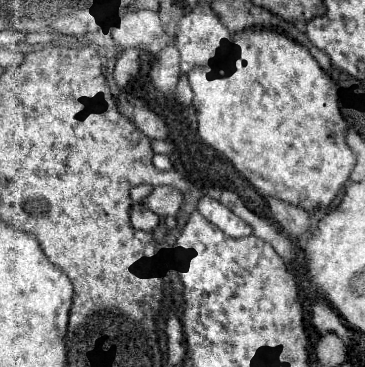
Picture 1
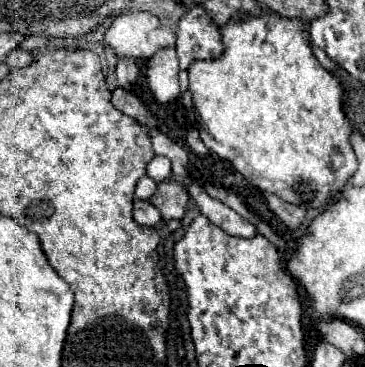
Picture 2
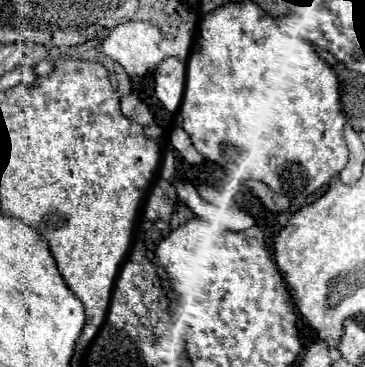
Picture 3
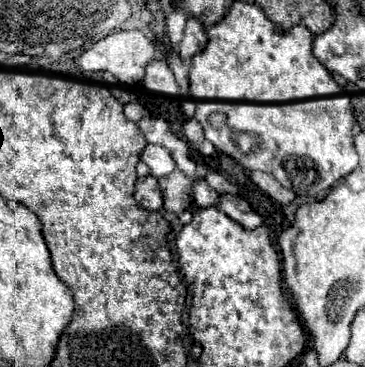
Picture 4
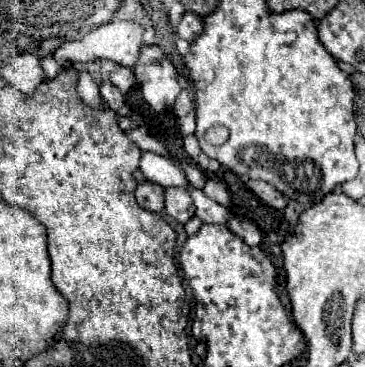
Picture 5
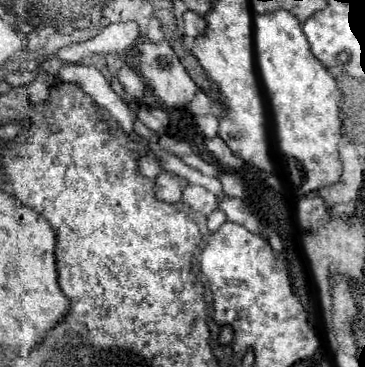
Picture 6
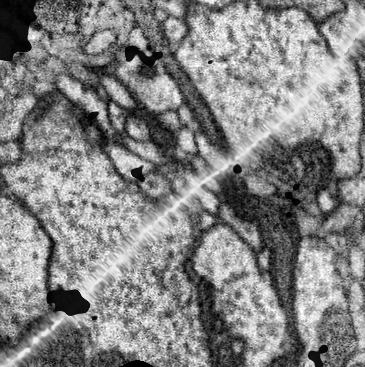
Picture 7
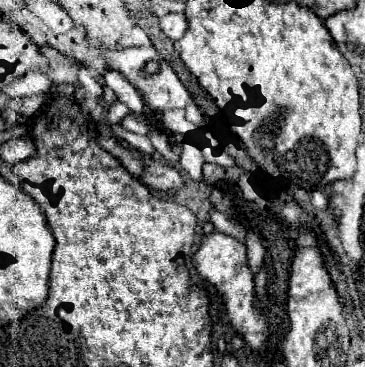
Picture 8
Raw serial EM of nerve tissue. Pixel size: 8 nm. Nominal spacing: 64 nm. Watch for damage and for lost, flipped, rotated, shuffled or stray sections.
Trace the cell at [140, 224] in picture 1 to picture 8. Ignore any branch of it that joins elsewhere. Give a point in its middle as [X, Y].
[160, 177]

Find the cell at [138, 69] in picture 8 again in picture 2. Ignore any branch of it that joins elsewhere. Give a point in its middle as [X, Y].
[162, 70]

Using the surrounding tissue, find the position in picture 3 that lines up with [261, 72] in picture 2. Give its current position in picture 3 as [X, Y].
[250, 72]

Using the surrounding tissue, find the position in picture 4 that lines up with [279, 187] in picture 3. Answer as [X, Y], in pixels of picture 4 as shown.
[288, 186]

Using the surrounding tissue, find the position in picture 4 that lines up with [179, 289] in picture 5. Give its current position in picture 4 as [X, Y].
[179, 282]

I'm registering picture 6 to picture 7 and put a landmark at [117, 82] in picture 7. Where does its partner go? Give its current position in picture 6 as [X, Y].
[132, 76]

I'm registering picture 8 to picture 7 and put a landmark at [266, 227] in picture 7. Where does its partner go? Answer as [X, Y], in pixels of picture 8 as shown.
[262, 231]

